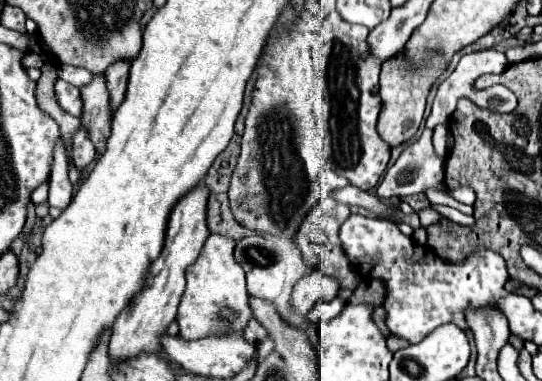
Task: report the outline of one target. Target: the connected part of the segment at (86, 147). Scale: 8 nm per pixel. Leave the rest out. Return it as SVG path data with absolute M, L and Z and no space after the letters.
M79 125L79 129L73 135L73 161L79 167L79 171L83 171L93 159L95 159L95 147L89 139L89 131L85 131L83 125Z

